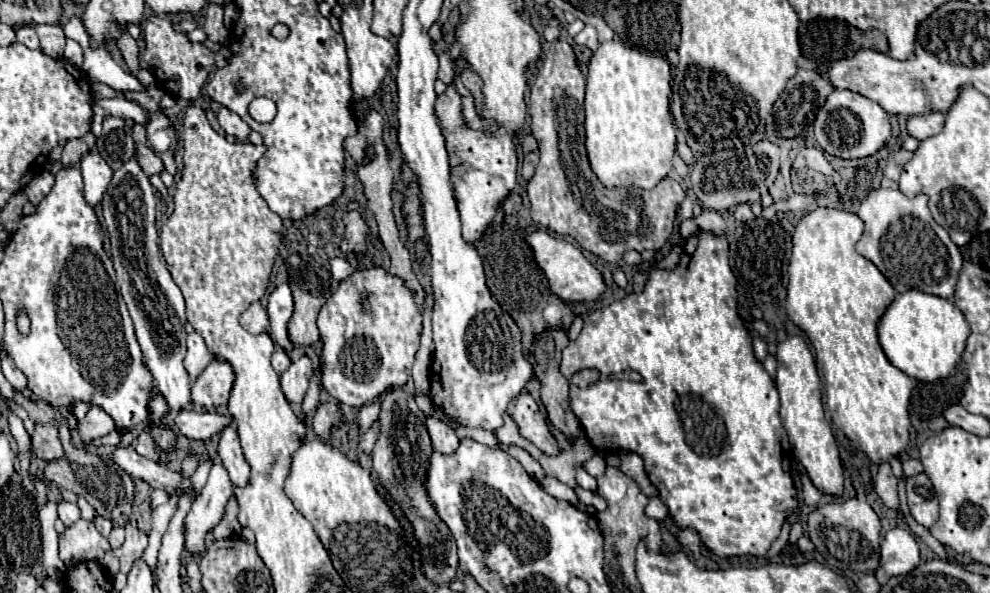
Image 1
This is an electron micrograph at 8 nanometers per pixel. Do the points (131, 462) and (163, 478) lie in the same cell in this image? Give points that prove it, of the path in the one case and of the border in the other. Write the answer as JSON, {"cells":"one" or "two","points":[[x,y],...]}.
{"cells":"one","points":[[147,473]]}

